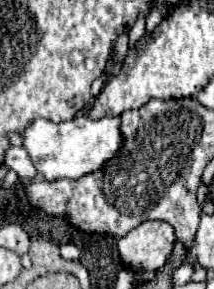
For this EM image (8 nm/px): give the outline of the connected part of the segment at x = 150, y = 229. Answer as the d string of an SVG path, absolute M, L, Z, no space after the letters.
M143 221L119 237L115 251L123 265L135 273L161 269L175 247L175 229L167 221Z

